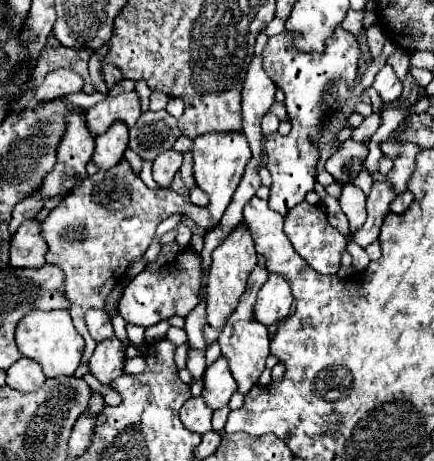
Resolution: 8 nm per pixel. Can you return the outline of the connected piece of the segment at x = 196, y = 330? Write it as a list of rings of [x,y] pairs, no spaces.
[[[201,292],[201,302],[191,310],[191,314],[185,318],[185,332],[187,332],[187,342],[199,350],[205,350],[203,346],[203,324],[205,324],[205,296]]]

